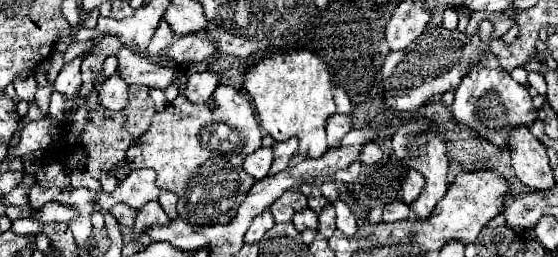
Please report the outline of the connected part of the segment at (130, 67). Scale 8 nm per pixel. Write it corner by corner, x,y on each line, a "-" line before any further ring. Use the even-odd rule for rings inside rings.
121,48
117,54
119,68
117,74
127,82
127,84
145,84
145,86
155,86
165,90
173,80
177,80
177,72
165,66
157,66
151,58
135,56
129,48

